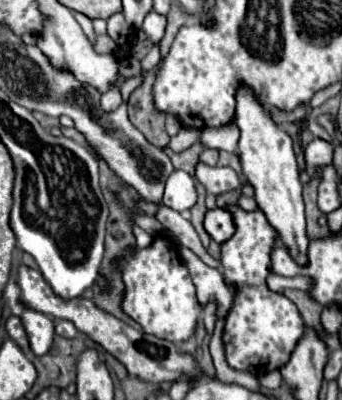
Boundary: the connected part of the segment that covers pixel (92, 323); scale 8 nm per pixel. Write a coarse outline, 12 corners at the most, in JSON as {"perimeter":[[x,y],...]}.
{"perimeter":[[23,265],[25,307],[67,319],[149,383],[183,367],[171,341],[133,329],[89,299],[61,299]]}

